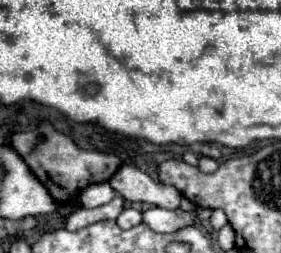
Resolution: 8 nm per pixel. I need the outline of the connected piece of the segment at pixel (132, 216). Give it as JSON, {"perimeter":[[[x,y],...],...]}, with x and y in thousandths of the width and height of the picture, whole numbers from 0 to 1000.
{"perimeter":[[[448,822],[427,838],[427,854],[413,862],[413,885],[427,901],[470,901],[505,877],[505,842],[477,822]]]}

